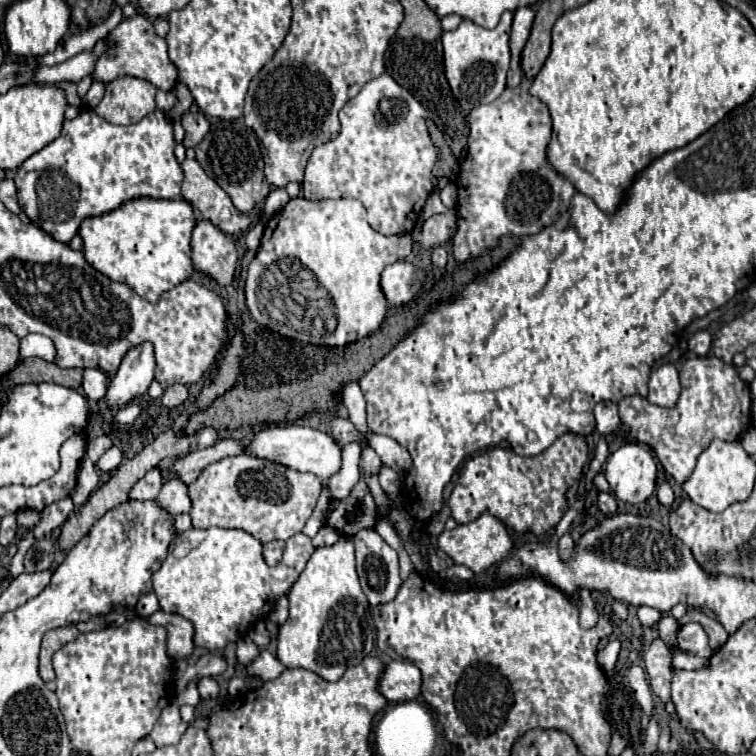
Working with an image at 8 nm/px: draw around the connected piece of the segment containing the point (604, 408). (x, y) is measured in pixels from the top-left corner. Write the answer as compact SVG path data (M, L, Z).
M598 402L594 408L594 414L596 414L596 430L600 434L606 434L620 424L618 406L614 402Z

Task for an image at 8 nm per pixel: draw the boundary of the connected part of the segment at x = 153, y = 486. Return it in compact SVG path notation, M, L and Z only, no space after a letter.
M158 468L150 470L142 480L138 480L130 492L130 500L154 500L162 488L162 472Z

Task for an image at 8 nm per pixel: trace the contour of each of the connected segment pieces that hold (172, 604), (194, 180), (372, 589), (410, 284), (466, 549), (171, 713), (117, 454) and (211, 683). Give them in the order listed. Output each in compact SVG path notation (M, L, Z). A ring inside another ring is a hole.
M190 528L186 532L180 532L174 542L170 544L170 550L160 566L158 572L152 574L154 594L158 596L160 610L162 612L174 612L184 618L188 618L194 628L194 644L200 648L206 648L210 652L222 652L228 644L236 642L238 638L246 636L250 628L258 624L266 616L266 608L282 596L288 594L292 584L296 582L298 574L304 570L308 558L312 556L314 546L304 534L294 534L286 542L284 558L276 566L268 566L262 558L262 544L244 530L226 530L226 528L208 528L198 530Z
M184 160L184 182L182 182L182 196L194 206L202 220L212 222L226 234L240 234L242 220L238 210L234 208L230 196L202 170L196 160Z
M360 530L354 536L354 548L356 548L356 572L358 572L358 578L360 578L362 592L366 594L370 606L378 606L378 604L394 600L396 594L398 594L398 590L400 590L400 586L402 586L396 550L392 550L378 536L376 530Z
M398 260L384 268L380 286L390 304L406 304L414 298L424 282L424 272L406 260Z
M484 512L474 522L456 526L454 530L444 530L438 538L438 546L442 546L442 550L456 564L464 564L472 568L472 572L486 572L486 568L490 568L492 564L500 564L502 560L506 560L506 556L514 550L514 538L502 520Z
M170 704L162 710L160 720L156 722L154 730L150 732L150 738L154 740L156 746L170 746L170 744L178 744L180 738L186 732L186 724L180 718L178 712L178 704Z
M110 446L102 456L100 456L100 460L98 460L98 468L102 470L102 472L110 472L110 470L116 470L118 466L120 466L120 462L122 462L122 452L120 452L120 448L118 446Z
M202 678L198 682L198 692L202 696L202 700L208 700L208 698L216 698L220 694L220 686L214 678Z

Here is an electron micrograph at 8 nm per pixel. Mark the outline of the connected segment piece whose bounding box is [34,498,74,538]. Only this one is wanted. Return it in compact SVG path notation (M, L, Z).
M64 498L64 500L58 500L50 506L46 506L42 512L40 512L40 522L34 526L34 536L36 538L44 538L48 536L52 530L56 530L58 526L62 526L62 522L66 520L66 516L72 512L72 500L70 498Z

